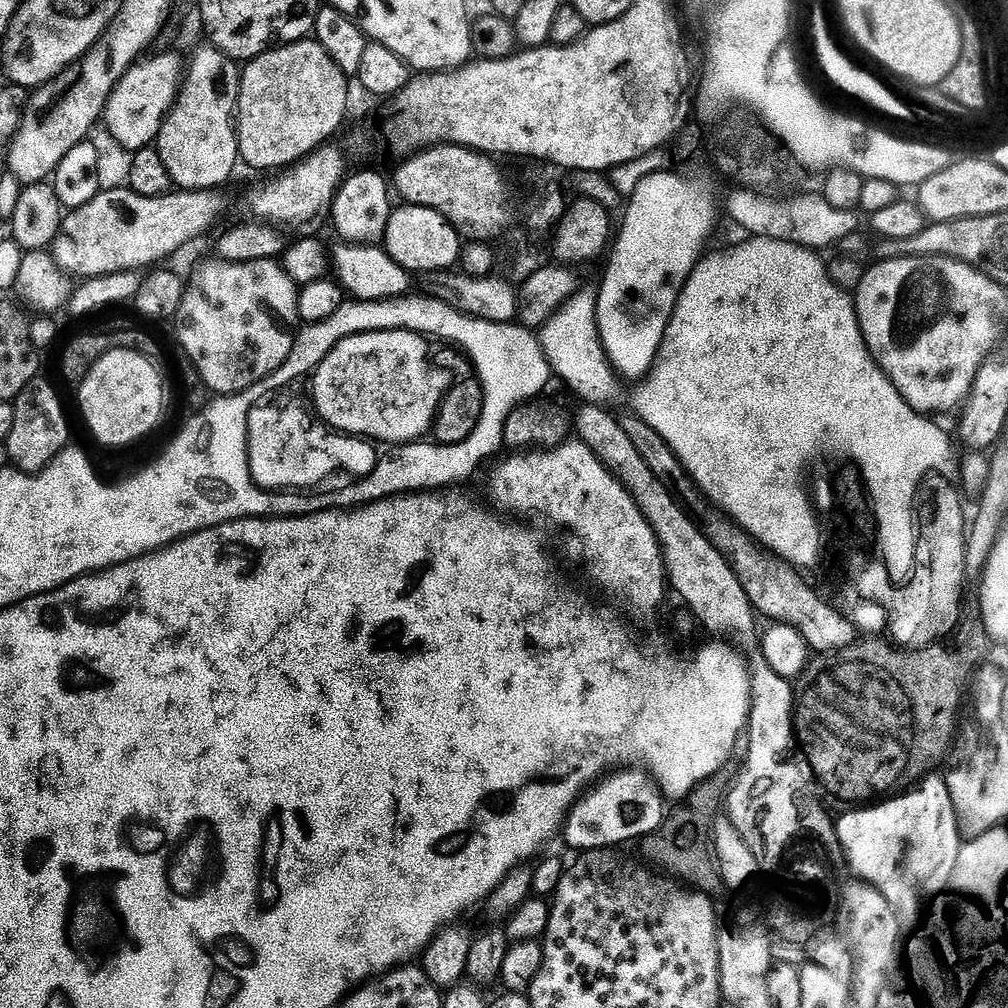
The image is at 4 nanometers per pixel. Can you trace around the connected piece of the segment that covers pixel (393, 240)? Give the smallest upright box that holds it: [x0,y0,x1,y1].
[382,204,462,274]

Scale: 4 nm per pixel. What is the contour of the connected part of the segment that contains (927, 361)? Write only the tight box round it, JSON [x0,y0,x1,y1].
[854,256,1001,414]

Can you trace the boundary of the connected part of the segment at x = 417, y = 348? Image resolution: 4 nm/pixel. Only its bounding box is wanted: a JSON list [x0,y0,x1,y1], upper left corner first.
[316,331,454,442]

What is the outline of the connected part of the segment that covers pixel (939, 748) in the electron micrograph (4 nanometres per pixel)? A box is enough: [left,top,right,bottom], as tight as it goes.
[794,623,994,806]

